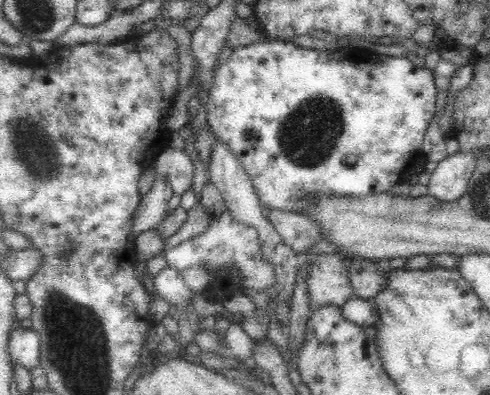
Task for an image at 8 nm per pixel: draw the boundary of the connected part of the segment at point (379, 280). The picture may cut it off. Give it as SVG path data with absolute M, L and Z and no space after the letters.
M352 258L347 265L347 275L355 296L373 299L384 288L388 268L379 261Z

